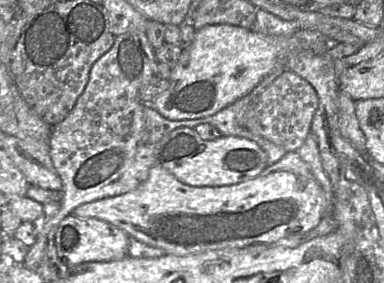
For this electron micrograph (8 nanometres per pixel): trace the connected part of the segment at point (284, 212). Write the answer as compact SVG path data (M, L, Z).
M286 152L285 155L276 163L266 167L264 171L258 176L243 181L235 185L227 186L207 186L207 187L196 187L190 186L180 182L172 173L170 173L164 167L154 164L150 170L147 179L139 184L139 186L127 193L105 197L92 202L87 202L76 207L72 215L80 218L97 218L106 221L117 228L120 228L126 232L130 237L133 237L147 245L161 248L166 254L176 256L186 256L191 254L199 254L211 250L220 250L227 248L242 248L252 244L272 244L281 239L290 238L296 235L301 235L309 232L318 226L322 218L328 213L328 200L324 190L317 182L308 166L301 159L299 154L295 152Z

